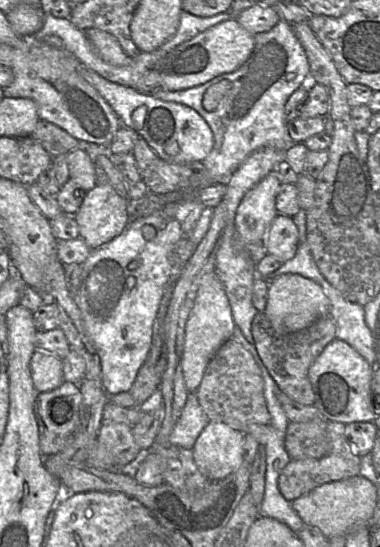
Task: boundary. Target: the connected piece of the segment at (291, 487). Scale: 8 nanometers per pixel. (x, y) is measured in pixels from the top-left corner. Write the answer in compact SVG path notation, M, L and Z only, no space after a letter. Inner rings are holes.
M327 422L327 434L331 443L330 452L319 459L291 459L282 470L278 486L282 495L292 502L307 494L324 483L347 479L360 474L361 457L354 453L346 436L346 424L340 422Z

